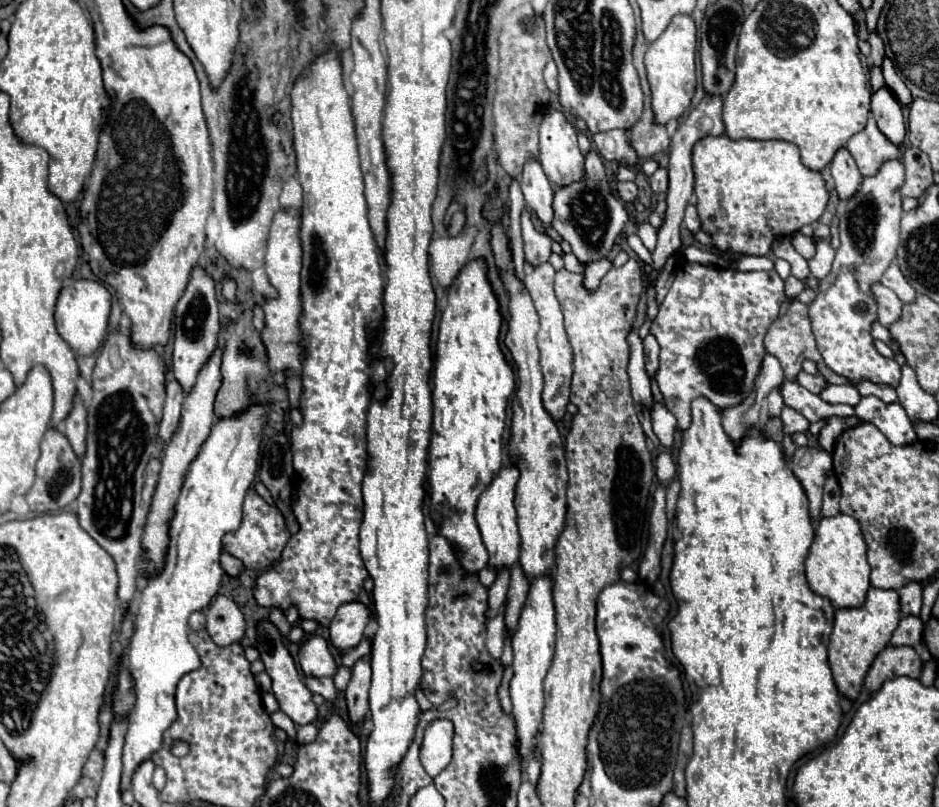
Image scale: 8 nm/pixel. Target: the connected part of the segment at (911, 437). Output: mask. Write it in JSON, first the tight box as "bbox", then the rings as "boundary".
{"bbox":[855,396,917,446],"boundary":[[[867,396],[861,398],[859,406],[855,406],[855,416],[861,422],[877,426],[895,446],[909,446],[917,440],[917,434],[899,404],[885,404],[875,396]]]}

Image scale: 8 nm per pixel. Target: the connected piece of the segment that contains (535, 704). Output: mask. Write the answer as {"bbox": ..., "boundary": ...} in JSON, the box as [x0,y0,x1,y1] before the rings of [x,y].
{"bbox":[511,574,555,758],"boundary":[[[549,574],[543,578],[533,578],[525,606],[521,610],[517,630],[513,634],[513,670],[515,676],[511,680],[511,702],[513,702],[513,716],[517,724],[517,738],[521,742],[521,756],[527,758],[535,748],[537,740],[535,734],[539,730],[543,718],[543,678],[551,666],[555,650],[555,606],[553,606],[553,580]]]}

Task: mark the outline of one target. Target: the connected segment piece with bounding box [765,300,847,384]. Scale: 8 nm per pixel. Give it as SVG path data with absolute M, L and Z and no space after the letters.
M799 300L791 302L787 314L785 314L785 316L779 316L779 318L769 326L769 330L767 330L767 334L765 334L765 350L767 350L767 354L779 358L779 362L781 362L781 366L783 366L783 370L785 370L785 378L789 378L789 380L793 380L793 378L797 376L797 372L801 370L801 362L803 362L805 358L811 358L811 360L817 364L817 368L821 370L821 374L825 376L825 380L827 380L829 384L847 384L845 378L837 376L835 372L831 372L831 370L823 364L823 358L819 356L819 352L817 352L817 348L815 348L815 338L813 338L813 334L811 334L811 324L809 324L809 316L807 316L807 304L803 304L803 302L799 302Z

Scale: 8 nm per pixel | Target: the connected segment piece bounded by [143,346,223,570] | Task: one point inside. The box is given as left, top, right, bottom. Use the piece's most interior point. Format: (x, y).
(198, 413)

